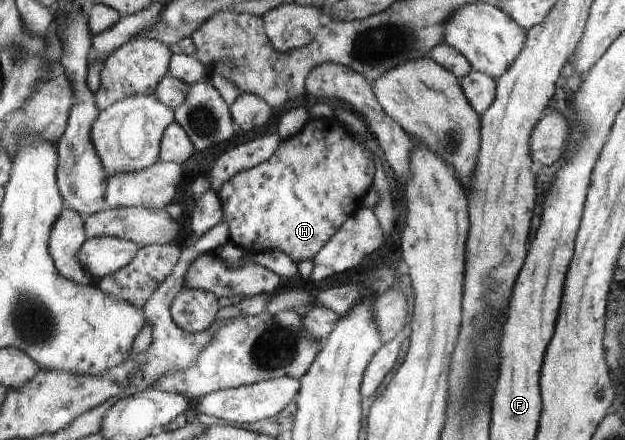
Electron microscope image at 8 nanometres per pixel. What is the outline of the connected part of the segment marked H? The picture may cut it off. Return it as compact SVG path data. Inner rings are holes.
M312 118L304 125L304 128L289 141L283 141L281 147L277 149L277 153L273 155L271 161L250 169L249 171L243 171L236 175L229 183L225 184L222 192L219 194L223 205L224 215L223 220L227 221L230 227L232 235L232 242L243 249L244 252L253 252L256 254L262 254L268 250L281 250L291 257L294 262L311 260L314 261L315 256L333 239L333 236L343 227L347 217L351 217L359 207L361 207L361 201L363 197L367 195L367 191L373 188L373 179L375 179L375 161L371 150L359 143L352 132L344 128L335 118ZM299 139L303 139L307 143L307 147L299 147Z

